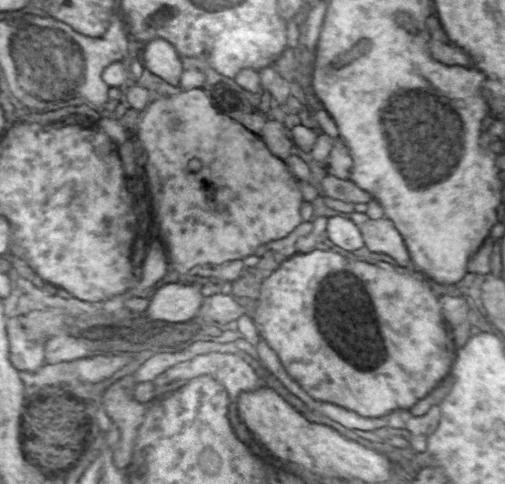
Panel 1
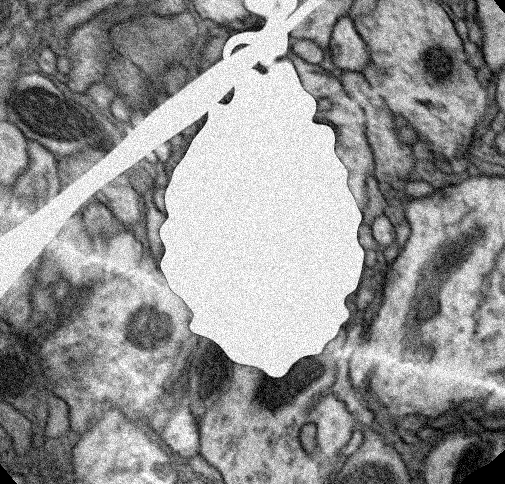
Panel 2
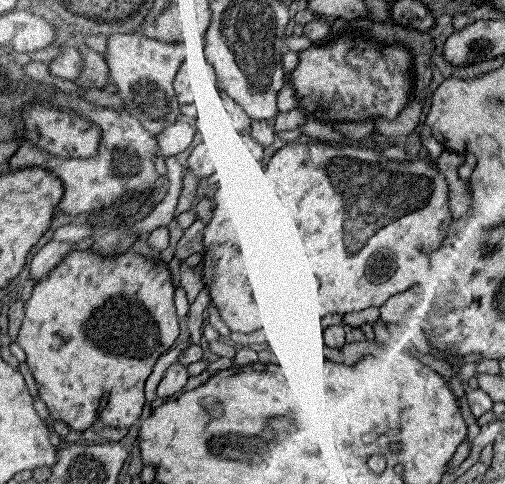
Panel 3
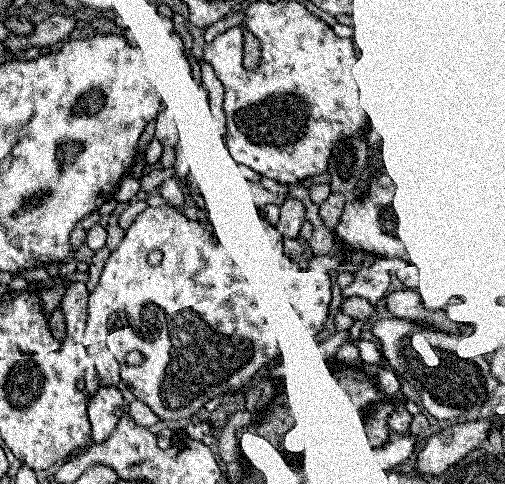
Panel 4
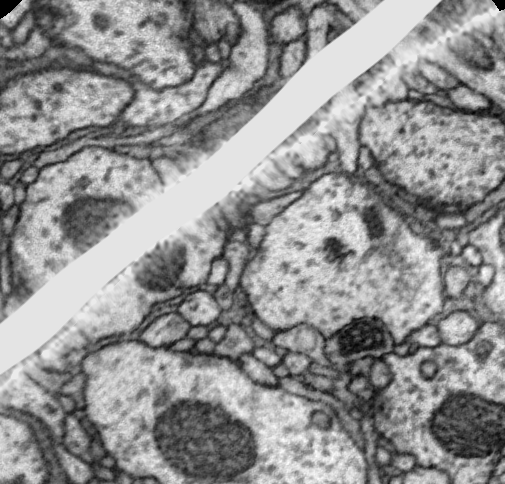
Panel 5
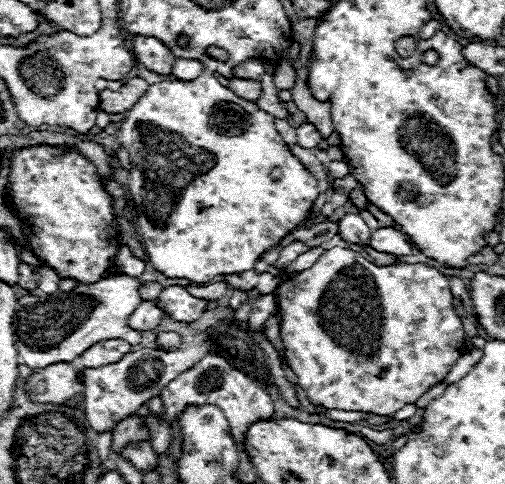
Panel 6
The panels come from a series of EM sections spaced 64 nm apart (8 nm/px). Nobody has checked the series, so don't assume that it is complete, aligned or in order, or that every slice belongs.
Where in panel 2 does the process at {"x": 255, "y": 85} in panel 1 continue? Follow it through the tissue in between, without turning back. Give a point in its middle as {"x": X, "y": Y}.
{"x": 406, "y": 130}

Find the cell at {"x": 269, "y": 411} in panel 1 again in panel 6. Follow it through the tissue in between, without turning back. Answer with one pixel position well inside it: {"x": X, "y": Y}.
{"x": 326, "y": 471}

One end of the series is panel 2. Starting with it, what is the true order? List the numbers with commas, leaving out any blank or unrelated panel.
2, 4, 3, 6, 5, 1

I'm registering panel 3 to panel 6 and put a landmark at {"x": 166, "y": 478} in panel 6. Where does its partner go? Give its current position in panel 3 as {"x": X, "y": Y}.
{"x": 39, "y": 83}

